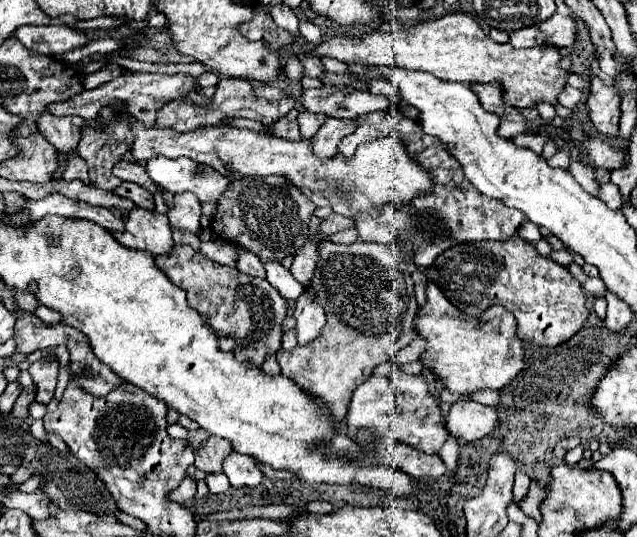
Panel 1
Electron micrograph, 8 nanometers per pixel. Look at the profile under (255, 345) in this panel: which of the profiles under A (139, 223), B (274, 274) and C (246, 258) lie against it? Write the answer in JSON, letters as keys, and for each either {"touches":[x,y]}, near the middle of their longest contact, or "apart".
{"A":{"touches":[165,254]},"B":{"touches":[276,289]},"C":{"touches":[249,275]}}

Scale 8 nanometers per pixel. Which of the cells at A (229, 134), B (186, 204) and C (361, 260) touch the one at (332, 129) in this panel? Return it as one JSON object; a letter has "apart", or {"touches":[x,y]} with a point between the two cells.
{"A":{"touches":[317,156]},"B":"apart","C":"apart"}

